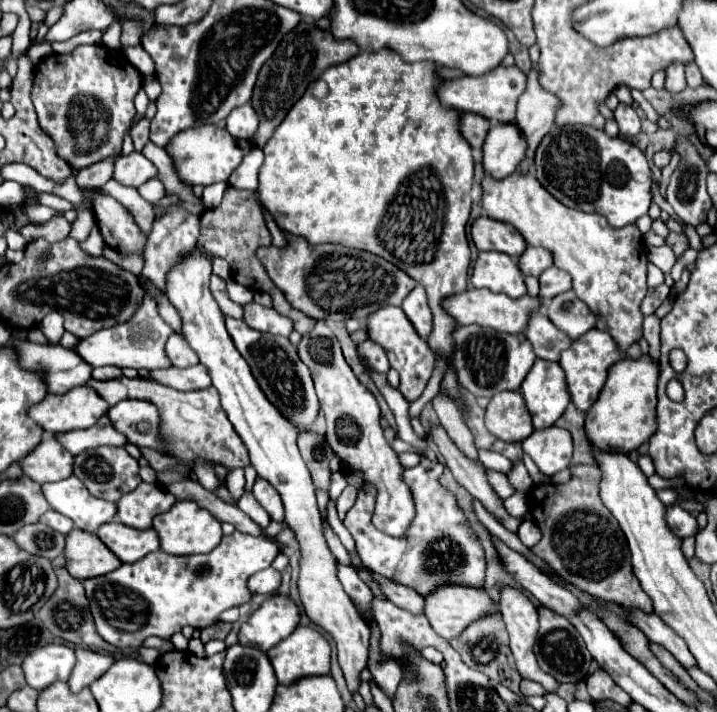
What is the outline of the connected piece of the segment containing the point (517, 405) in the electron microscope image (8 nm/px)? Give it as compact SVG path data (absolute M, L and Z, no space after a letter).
M518 391L496 393L486 407L486 427L502 441L524 441L532 431L532 417Z

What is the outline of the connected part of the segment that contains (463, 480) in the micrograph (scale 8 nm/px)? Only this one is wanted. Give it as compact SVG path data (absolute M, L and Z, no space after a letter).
M436 427L432 429L432 439L436 443L436 447L440 449L440 453L444 455L446 459L446 465L448 469L452 471L454 479L466 487L466 491L480 499L484 503L484 507L496 515L496 519L508 529L508 531L518 531L518 525L522 523L522 519L512 519L506 511L504 511L504 505L500 501L500 497L494 493L494 489L490 487L488 479L486 479L486 469L476 463L476 461L470 461L468 457L464 457L460 453L460 449L452 443L452 439L448 437L448 433L444 431L444 427Z

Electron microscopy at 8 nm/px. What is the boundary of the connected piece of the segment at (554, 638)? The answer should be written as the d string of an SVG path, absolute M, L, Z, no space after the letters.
M540 607L540 629L538 629L538 641L534 645L534 653L538 659L538 665L542 671L552 675L558 683L580 683L588 677L588 669L592 663L592 655L588 653L584 641L580 639L578 631L554 611Z

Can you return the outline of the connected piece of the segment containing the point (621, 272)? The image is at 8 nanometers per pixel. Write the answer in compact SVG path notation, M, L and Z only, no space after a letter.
M514 171L504 179L484 175L482 207L488 217L514 225L528 245L552 251L554 265L572 275L576 295L598 317L596 327L608 331L624 351L642 335L640 304L647 294L648 249L640 231L632 227L608 227L604 215L564 207L530 171Z

